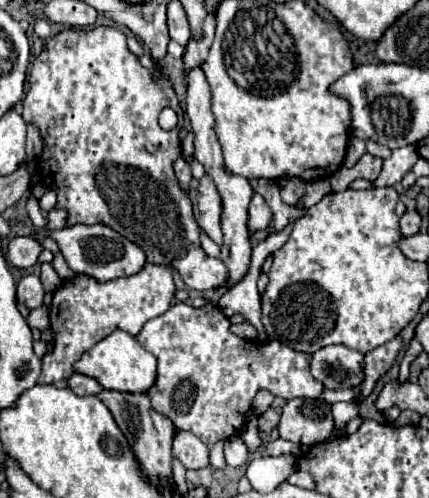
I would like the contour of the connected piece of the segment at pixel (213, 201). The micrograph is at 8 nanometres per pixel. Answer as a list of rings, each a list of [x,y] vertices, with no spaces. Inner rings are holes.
[[[205,175],[199,181],[197,189],[195,207],[197,211],[196,219],[201,231],[211,237],[217,245],[223,243],[223,233],[221,233],[221,197],[219,191],[209,175]]]

